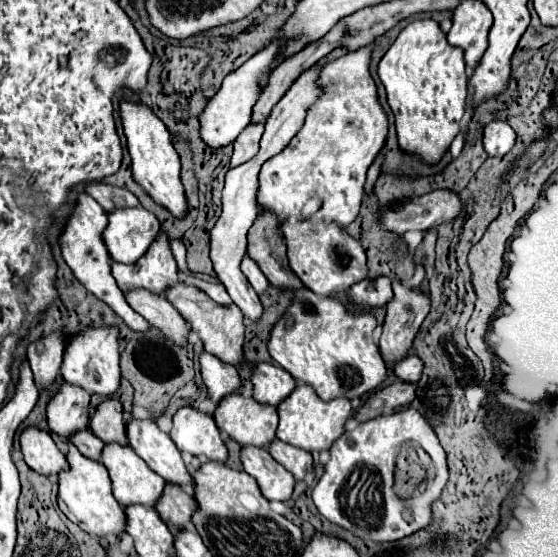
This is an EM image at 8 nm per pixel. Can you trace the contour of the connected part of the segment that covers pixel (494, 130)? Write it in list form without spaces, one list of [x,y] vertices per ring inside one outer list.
[[[492,121],[484,127],[484,151],[494,155],[506,155],[516,143],[516,133],[506,121]]]

